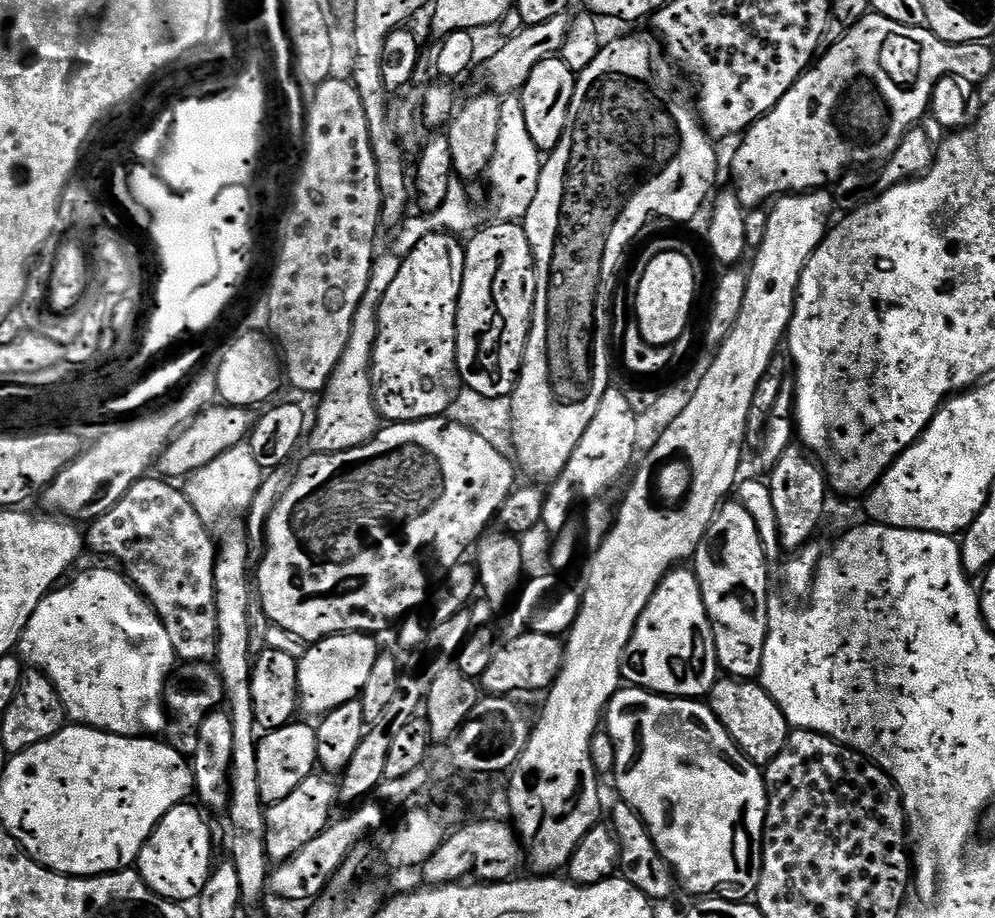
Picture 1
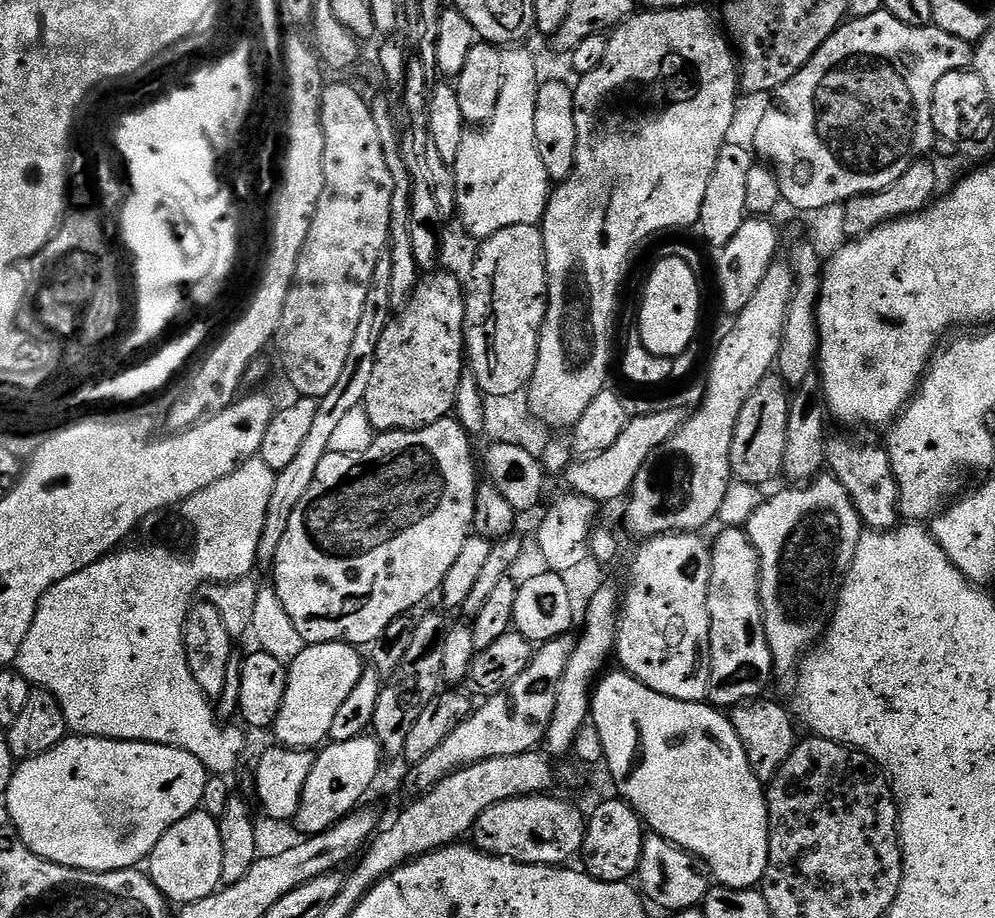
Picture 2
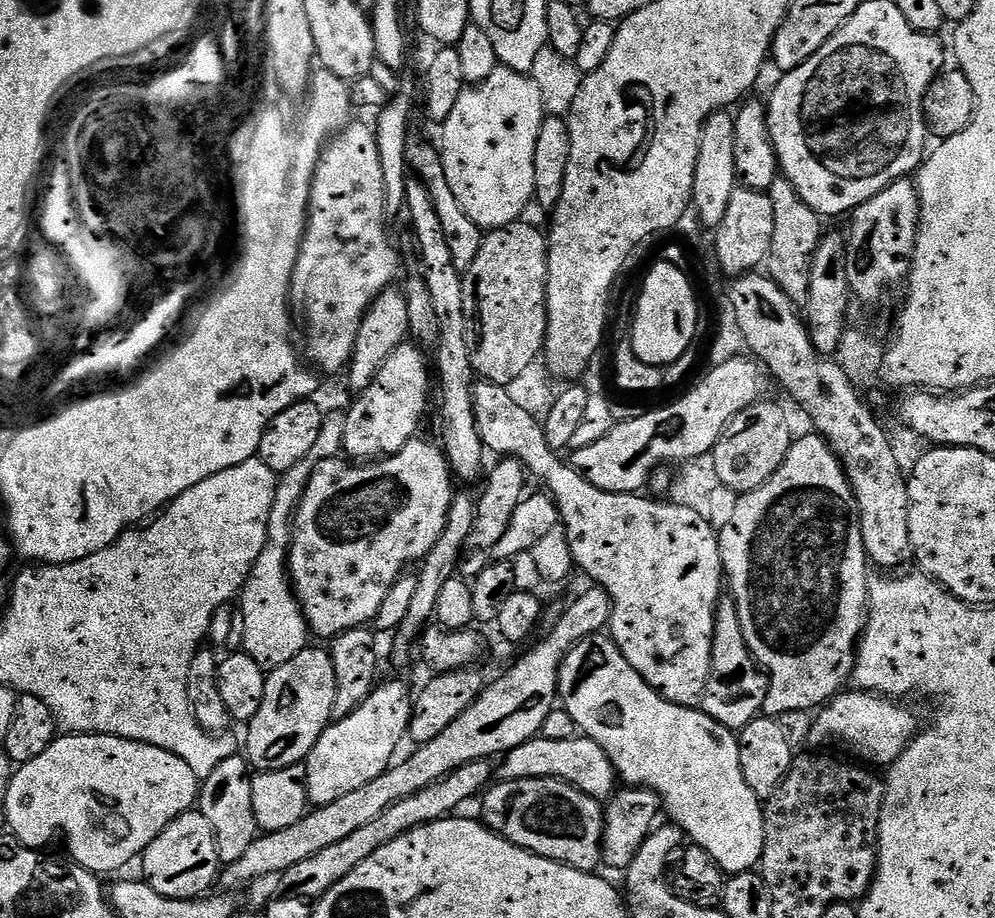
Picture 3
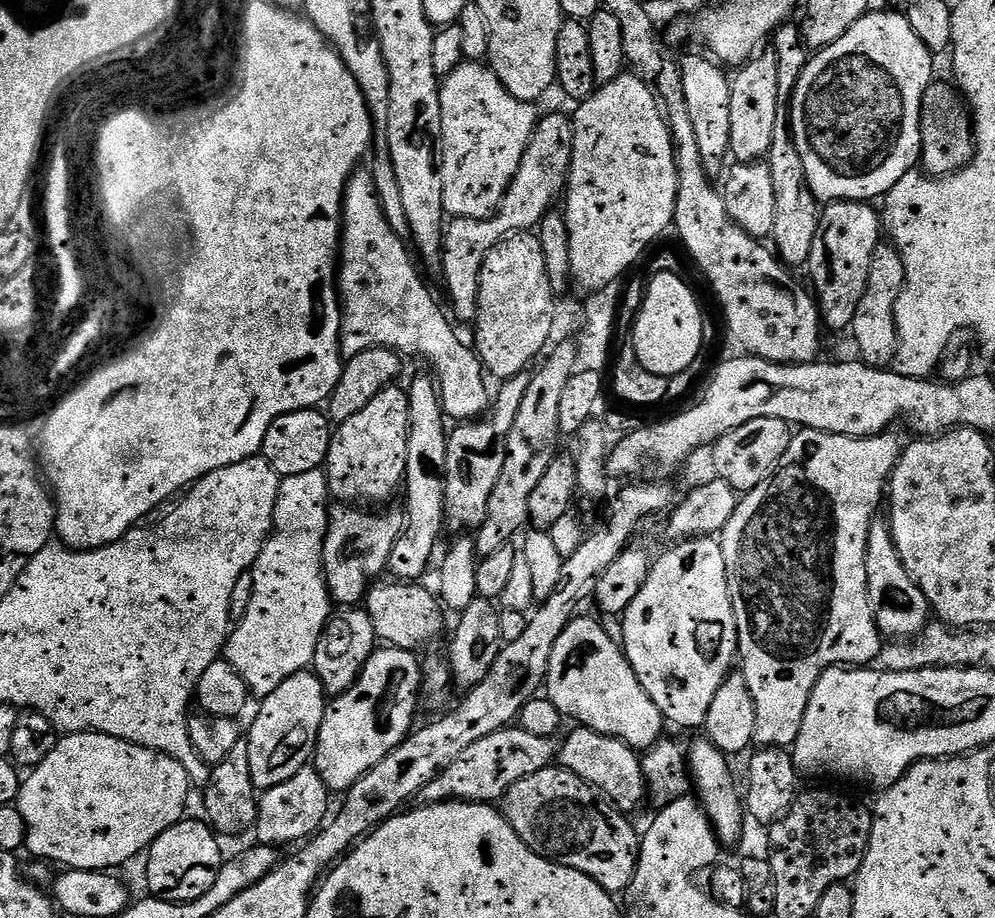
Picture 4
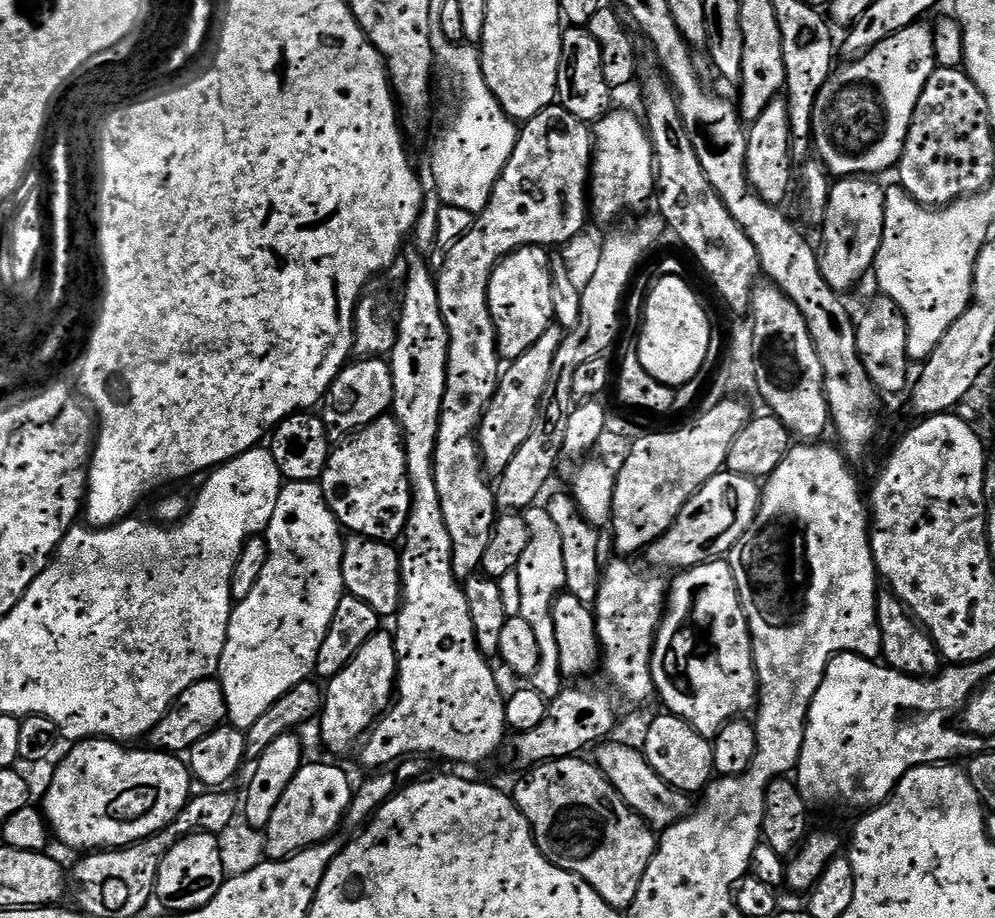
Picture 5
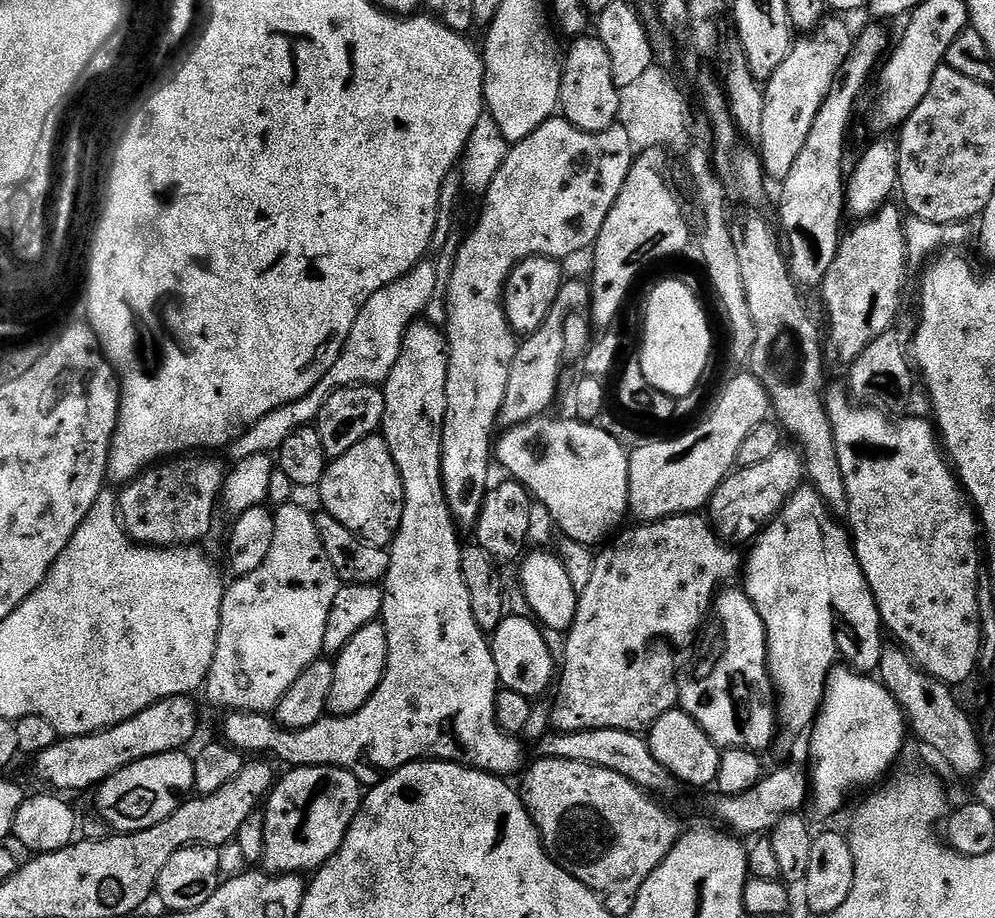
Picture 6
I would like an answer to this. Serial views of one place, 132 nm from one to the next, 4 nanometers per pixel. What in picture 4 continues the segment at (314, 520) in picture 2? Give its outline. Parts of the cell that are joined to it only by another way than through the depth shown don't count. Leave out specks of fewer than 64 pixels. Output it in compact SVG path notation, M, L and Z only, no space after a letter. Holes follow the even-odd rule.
M336 506L328 513L328 533L324 539L324 581L328 584L328 595L340 606L356 606L367 597L373 583L385 575L390 550L400 536L402 516L399 511L365 510L360 506Z

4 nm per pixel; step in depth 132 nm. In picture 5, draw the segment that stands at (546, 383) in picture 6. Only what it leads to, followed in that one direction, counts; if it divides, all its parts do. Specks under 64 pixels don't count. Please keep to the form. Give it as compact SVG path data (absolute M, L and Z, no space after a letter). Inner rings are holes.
M559 326L548 328L546 334L542 334L542 338L538 338L538 342L530 346L530 350L526 350L526 354L518 354L518 358L511 361L501 371L494 398L486 406L480 419L480 427L476 430L476 443L480 446L480 458L484 461L484 470L489 477L499 478L506 470L506 466L510 466L510 458L518 454L522 442L530 438L530 430L534 430L534 418L540 409L542 390L546 388L546 381L550 378L550 366L554 366L554 354L558 354L558 346L562 346L565 335L565 329Z

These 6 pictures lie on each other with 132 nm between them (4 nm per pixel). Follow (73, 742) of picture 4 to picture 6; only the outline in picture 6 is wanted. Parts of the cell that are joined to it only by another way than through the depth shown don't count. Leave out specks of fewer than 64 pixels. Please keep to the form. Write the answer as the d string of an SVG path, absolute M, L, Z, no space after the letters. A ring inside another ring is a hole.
M181 750L136 760L99 785L94 792L96 808L100 811L101 818L112 827L109 829L120 834L141 832L170 818L170 814L178 810L178 806L184 803L196 786L193 757L187 756L188 754Z

